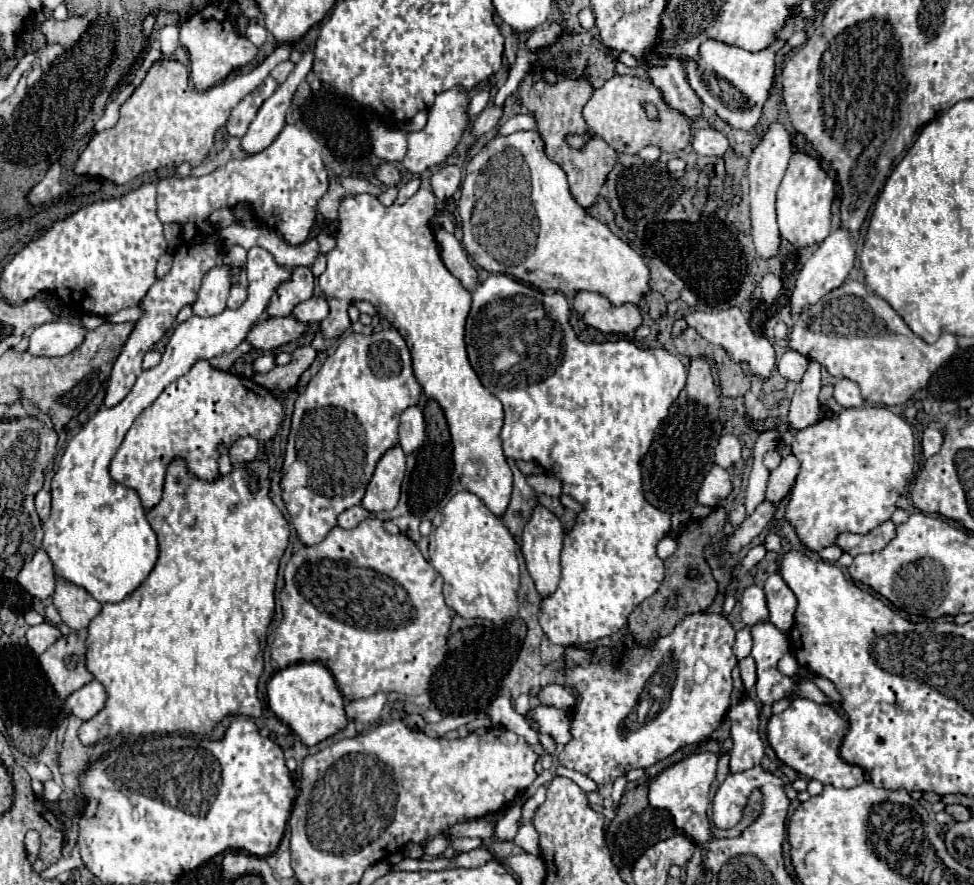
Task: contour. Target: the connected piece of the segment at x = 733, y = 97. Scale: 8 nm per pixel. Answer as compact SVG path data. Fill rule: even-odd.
M776 39L768 49L760 53L750 53L746 49L726 45L720 41L704 41L700 47L700 61L688 61L686 73L688 83L702 99L702 103L712 109L722 121L726 121L734 129L754 131L762 117L762 107L770 95L776 71L776 53L782 49L784 41Z

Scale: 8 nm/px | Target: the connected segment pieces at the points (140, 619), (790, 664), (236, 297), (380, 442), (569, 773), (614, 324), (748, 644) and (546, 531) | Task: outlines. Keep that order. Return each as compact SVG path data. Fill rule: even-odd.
M262 453L252 463L248 463L246 469L234 469L228 477L218 477L214 483L206 483L206 481L200 481L194 475L190 475L186 471L184 461L180 461L180 459L170 463L170 467L166 471L162 501L152 511L148 511L148 523L156 531L158 543L160 543L160 555L158 555L158 561L156 561L152 573L124 601L106 603L102 607L102 611L88 625L86 667L94 675L94 679L104 685L108 697L104 703L104 709L98 715L94 715L92 719L84 721L82 727L78 729L80 741L84 745L96 745L100 741L115 737L139 739L141 736L186 735L186 733L209 737L214 731L214 727L228 715L246 715L246 717L260 717L262 715L262 705L260 705L260 699L256 695L256 685L258 685L258 679L260 679L262 669L264 669L262 647L266 647L268 625L274 617L274 585L276 585L278 563L280 563L280 559L288 547L288 535L290 535L290 527L288 527L282 511L268 497L270 475L268 475L266 459L268 457Z
M786 653L786 655L780 659L778 669L784 675L796 675L796 673L800 671L800 665L798 665L798 661L794 659L792 653Z
M236 283L230 289L230 301L228 301L228 305L230 305L230 309L238 309L244 301L246 301L246 287L240 285L240 283Z
M384 329L380 333L372 333L372 335L358 335L358 333L348 333L342 337L340 345L336 347L336 351L326 359L326 363L322 365L322 369L312 377L312 381L308 383L308 387L298 395L296 399L296 409L294 409L294 417L292 417L292 431L288 437L288 445L286 445L286 455L284 455L284 467L282 467L282 479L280 479L280 487L282 487L282 501L292 517L292 525L298 533L298 539L304 545L316 545L320 543L330 529L336 525L336 517L354 505L360 505L366 485L372 479L374 467L378 463L378 459L394 445L398 445L398 413L402 413L406 407L416 405L420 399L422 387L418 383L418 379L412 373L412 359L410 359L410 351L406 347L406 341L402 339L402 335L396 329Z
M558 765L556 773L560 776L572 779L585 792L598 791L598 786L592 779L577 771L566 769L566 767Z
M580 291L574 299L574 309L580 317L584 317L584 323L600 329L602 333L628 335L642 325L642 313L638 305L624 303L616 307L604 295L592 291Z
M744 627L736 633L736 643L734 643L734 655L738 659L748 657L752 651L752 635L750 635L750 627Z
M540 503L534 505L530 521L524 527L524 543L522 543L522 553L526 559L526 567L528 573L532 575L536 589L542 597L550 595L556 591L558 581L560 581L560 549L562 549L562 537L564 537L564 529L560 525L560 519L550 513L546 507L542 507Z

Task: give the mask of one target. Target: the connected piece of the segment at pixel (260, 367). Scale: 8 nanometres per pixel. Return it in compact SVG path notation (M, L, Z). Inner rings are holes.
M266 353L266 355L260 355L254 363L252 363L252 367L254 367L254 373L268 373L270 369L274 369L276 367L276 361L274 361L274 355L270 355L270 353Z

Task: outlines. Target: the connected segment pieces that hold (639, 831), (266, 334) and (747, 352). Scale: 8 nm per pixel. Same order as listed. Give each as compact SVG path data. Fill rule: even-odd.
M644 783L644 785L638 785L636 789L630 789L630 791L624 793L620 807L616 809L616 817L614 817L614 821L610 823L610 827L606 831L606 841L608 841L610 853L614 857L614 863L618 867L630 867L630 863L640 853L644 853L644 849L652 847L654 843L658 843L662 839L674 837L676 833L678 831L676 831L674 819L670 815L664 817L660 809L650 807L650 803L648 803L648 785Z
M268 317L260 323L256 323L248 335L246 343L250 343L256 349L272 351L296 337L300 337L306 331L306 323L296 321L294 317Z
M729 307L724 309L714 308L712 311L696 311L696 313L690 313L686 317L688 325L694 327L706 341L710 341L712 345L719 345L724 347L728 351L731 359L738 363L746 363L750 373L758 379L770 379L772 375L772 369L776 365L776 353L774 353L774 347L772 343L762 337L762 335L756 335L750 325L748 325L748 319L738 307Z

